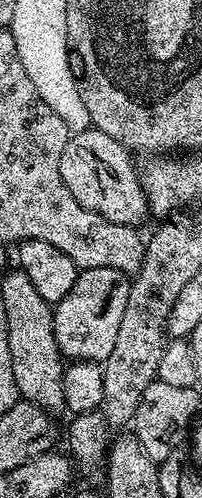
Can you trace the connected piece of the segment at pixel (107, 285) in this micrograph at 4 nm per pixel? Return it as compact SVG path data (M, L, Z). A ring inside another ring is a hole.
M108 266L83 268L76 278L76 286L67 296L53 305L54 329L58 349L67 361L105 362L116 343L124 306L128 303L131 277Z

